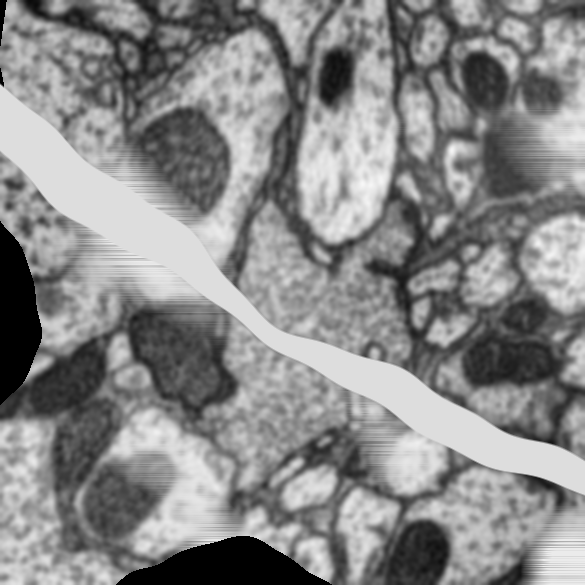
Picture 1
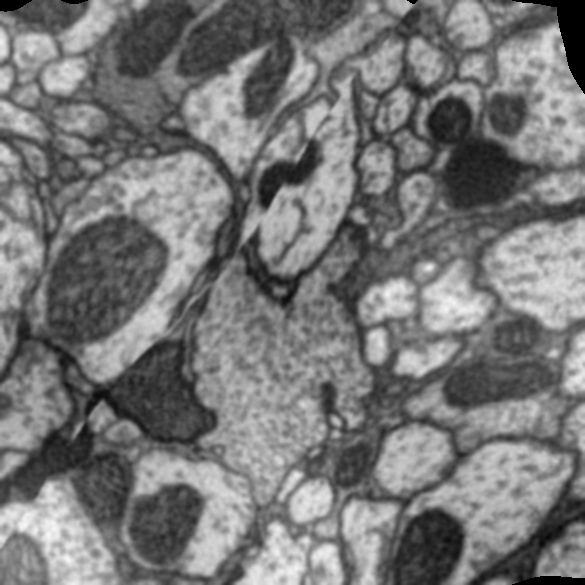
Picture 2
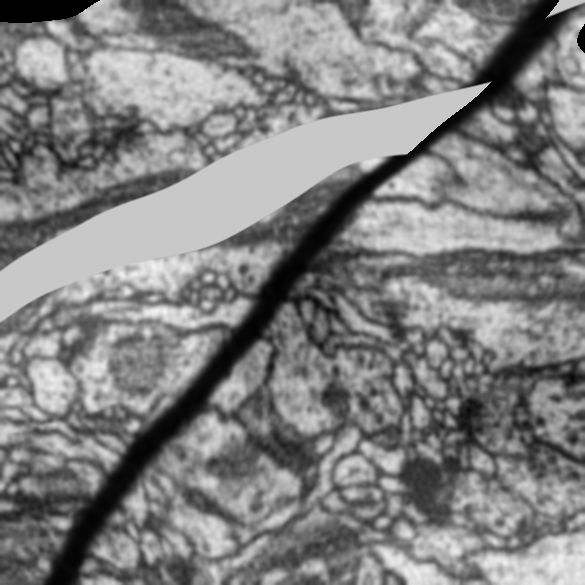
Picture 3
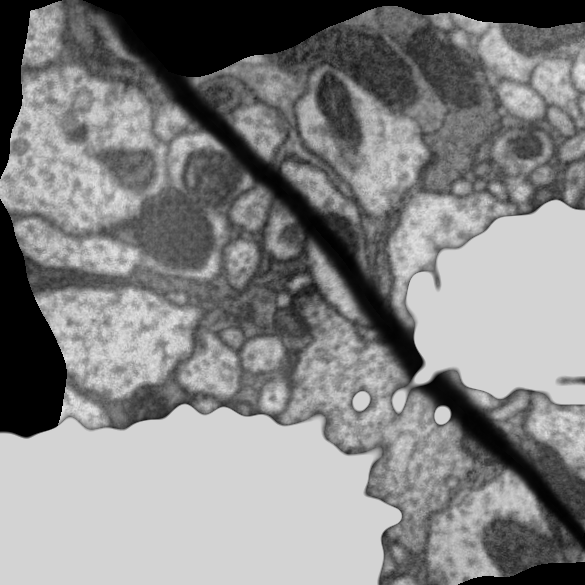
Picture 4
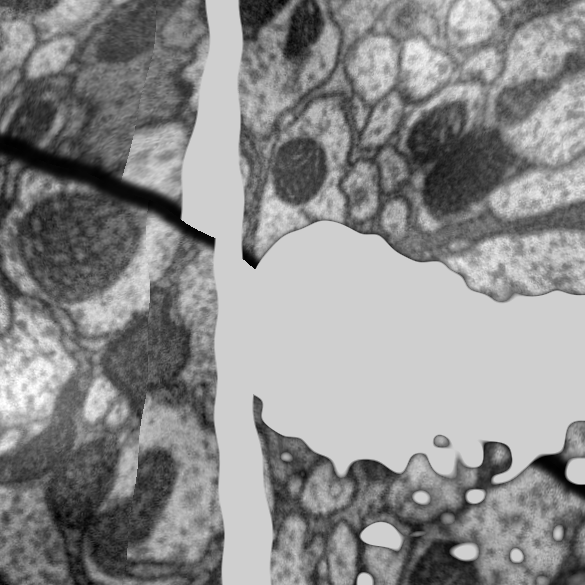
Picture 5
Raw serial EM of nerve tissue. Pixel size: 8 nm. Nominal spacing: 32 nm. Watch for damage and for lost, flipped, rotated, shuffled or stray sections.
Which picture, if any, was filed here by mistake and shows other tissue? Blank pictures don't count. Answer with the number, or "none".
3

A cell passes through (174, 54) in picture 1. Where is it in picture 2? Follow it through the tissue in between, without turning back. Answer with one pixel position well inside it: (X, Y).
(91, 166)

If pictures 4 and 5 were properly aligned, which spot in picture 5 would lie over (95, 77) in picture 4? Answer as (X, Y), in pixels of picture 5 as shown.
(564, 12)

